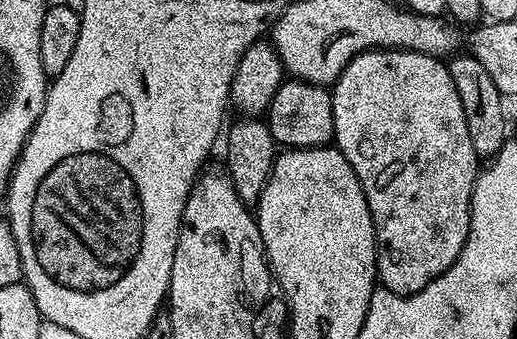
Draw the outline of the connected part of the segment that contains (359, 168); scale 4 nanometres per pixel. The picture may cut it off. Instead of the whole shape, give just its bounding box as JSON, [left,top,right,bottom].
[330,50,481,296]

